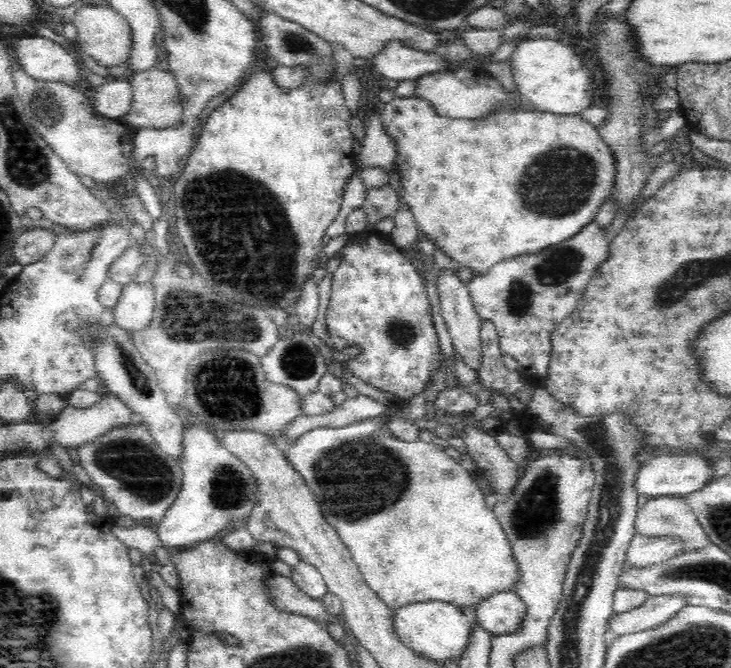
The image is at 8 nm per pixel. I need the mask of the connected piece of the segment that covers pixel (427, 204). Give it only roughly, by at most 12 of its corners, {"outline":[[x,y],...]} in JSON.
{"outline":[[382,105],[417,227],[482,275],[570,240],[616,159],[579,114]]}

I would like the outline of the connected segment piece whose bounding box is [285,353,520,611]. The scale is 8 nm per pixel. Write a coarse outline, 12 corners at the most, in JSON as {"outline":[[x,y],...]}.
{"outline":[[397,409],[286,448],[393,611],[476,606],[520,567],[484,490]]}

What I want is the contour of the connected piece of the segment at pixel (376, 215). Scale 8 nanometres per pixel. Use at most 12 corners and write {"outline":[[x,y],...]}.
{"outline":[[390,185],[369,188],[363,208],[368,215],[364,230],[398,210],[398,197]]}

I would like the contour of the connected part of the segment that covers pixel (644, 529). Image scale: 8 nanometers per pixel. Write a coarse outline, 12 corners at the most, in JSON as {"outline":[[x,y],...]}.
{"outline":[[679,496],[650,499],[637,512],[635,533],[674,537],[679,554],[711,544]]}

